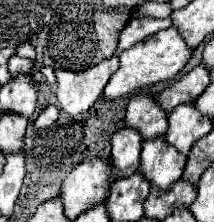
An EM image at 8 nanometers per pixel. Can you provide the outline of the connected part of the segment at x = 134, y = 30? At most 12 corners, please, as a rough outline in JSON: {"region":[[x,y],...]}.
{"region":[[132,18],[120,34],[116,54],[170,28],[170,18]]}

